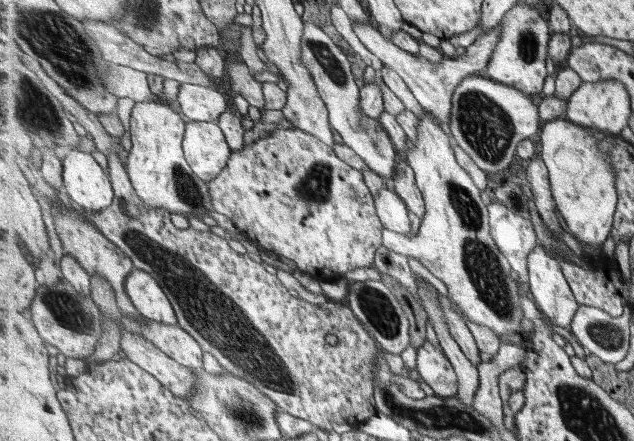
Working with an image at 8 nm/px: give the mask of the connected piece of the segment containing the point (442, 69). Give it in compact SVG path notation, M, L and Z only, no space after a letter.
M351 20L352 29L358 39L365 45L366 49L374 54L384 66L387 66L399 73L411 88L414 96L419 100L419 103L432 113L438 121L447 128L450 123L450 115L453 109L453 94L459 84L467 77L467 75L476 75L479 71L488 69L488 65L499 43L500 37L503 34L501 24L493 27L489 34L483 34L466 48L463 55L454 56L454 58L446 56L441 63L429 61L419 53L409 53L408 50L401 46L395 45L390 39L387 39L375 23L360 23L360 21Z

